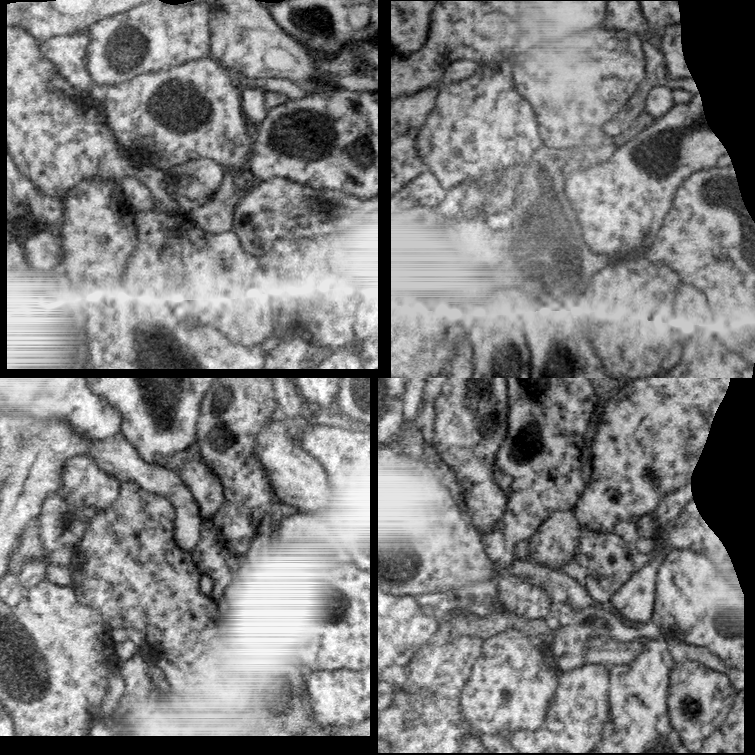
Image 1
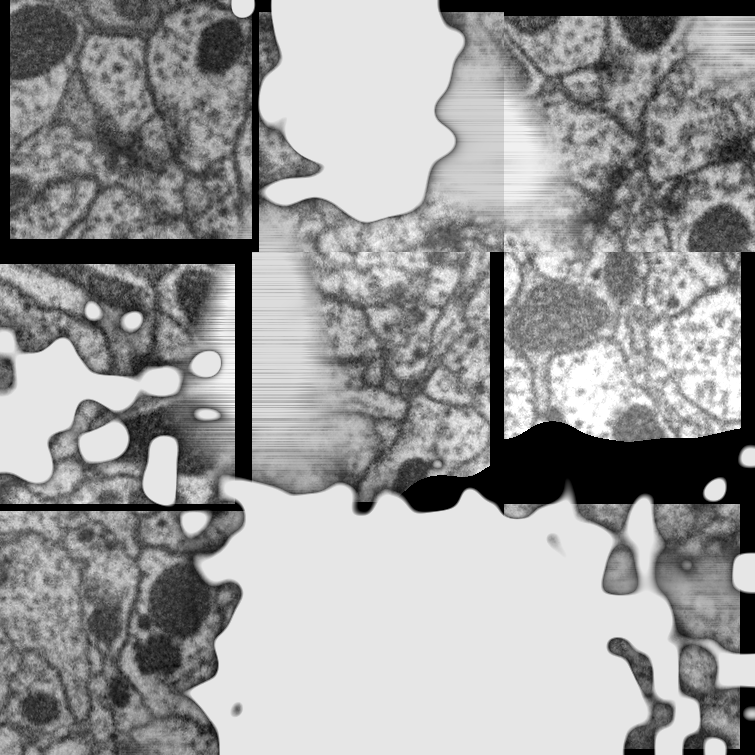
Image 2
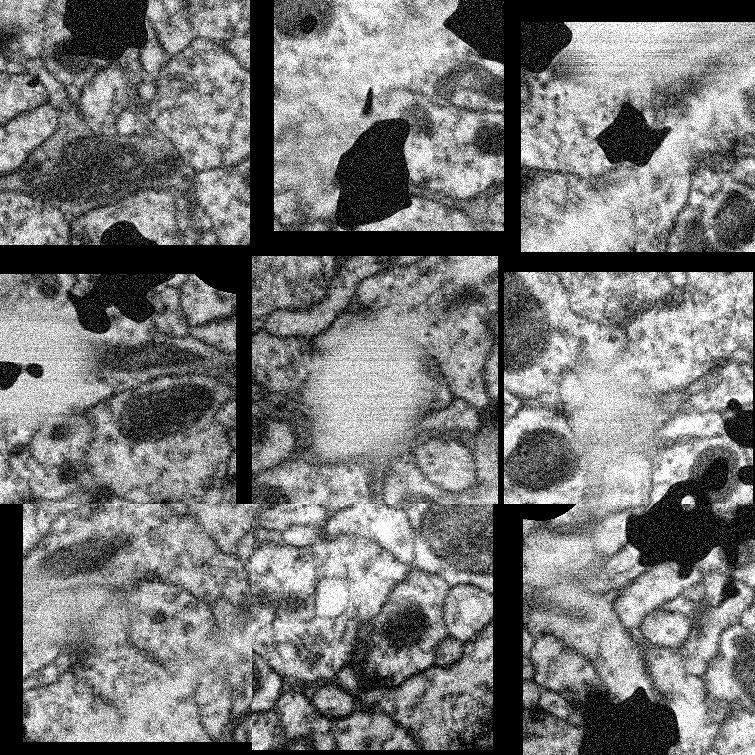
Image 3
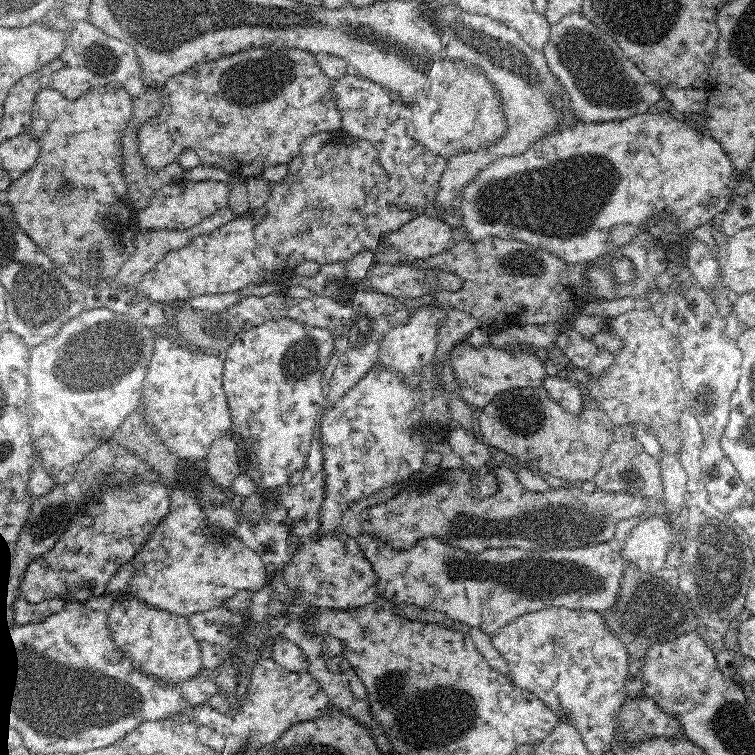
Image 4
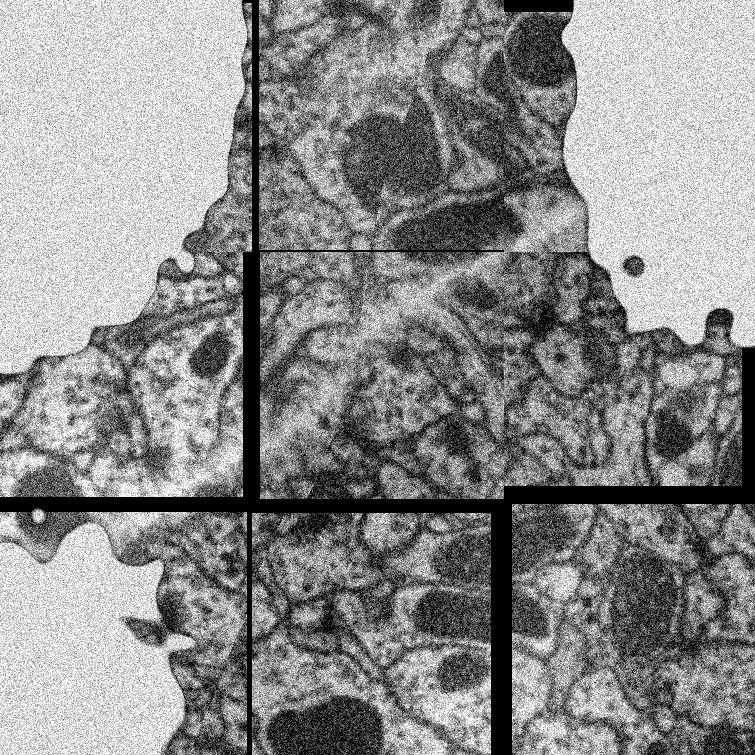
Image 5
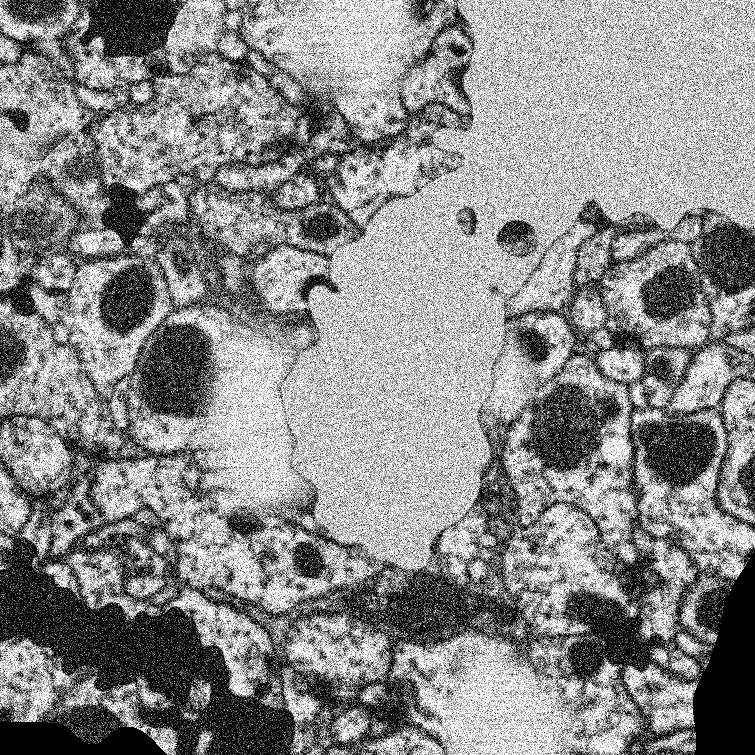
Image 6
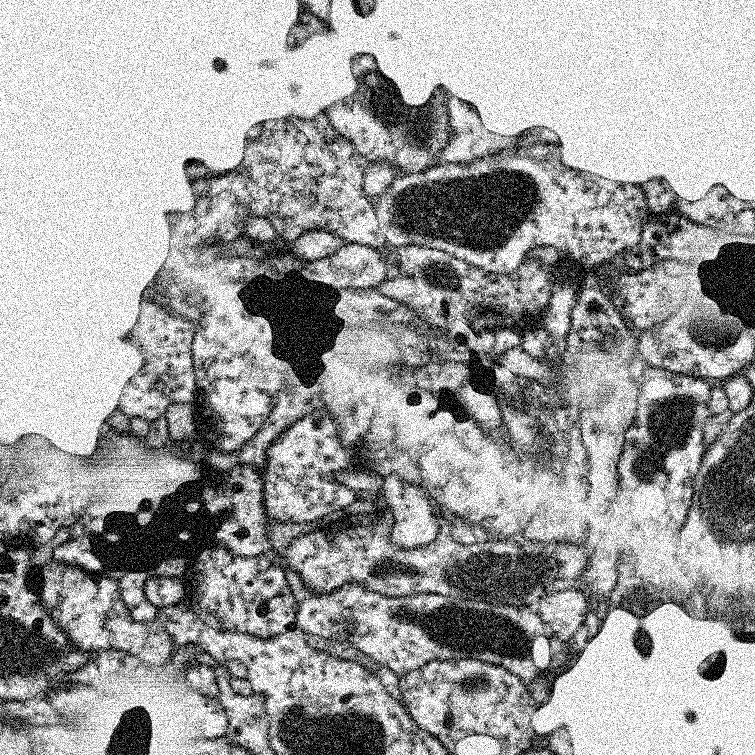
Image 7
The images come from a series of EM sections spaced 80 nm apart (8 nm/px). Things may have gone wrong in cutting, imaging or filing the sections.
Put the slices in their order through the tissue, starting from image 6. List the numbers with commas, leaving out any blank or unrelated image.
6, 3, 1, 2, 4, 7, 5

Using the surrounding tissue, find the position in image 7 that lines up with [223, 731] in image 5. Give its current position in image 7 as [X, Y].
[224, 726]

